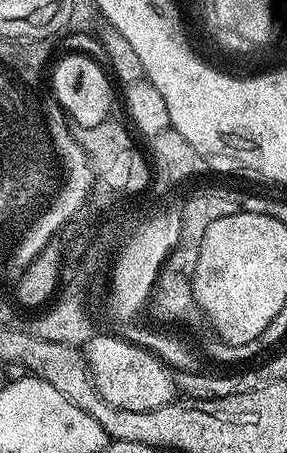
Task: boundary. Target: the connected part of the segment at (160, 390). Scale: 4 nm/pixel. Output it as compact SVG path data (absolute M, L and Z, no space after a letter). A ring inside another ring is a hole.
M95 334L84 347L84 362L88 368L89 378L94 390L108 405L120 409L132 409L132 413L144 413L160 409L175 402L178 387L174 384L171 368L156 354L139 346L137 342L129 343L126 339L113 339L110 335Z

